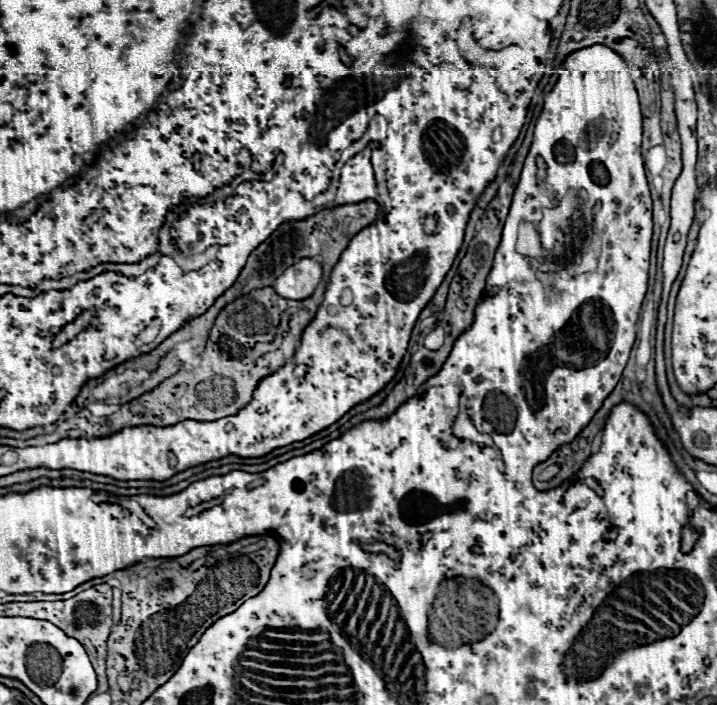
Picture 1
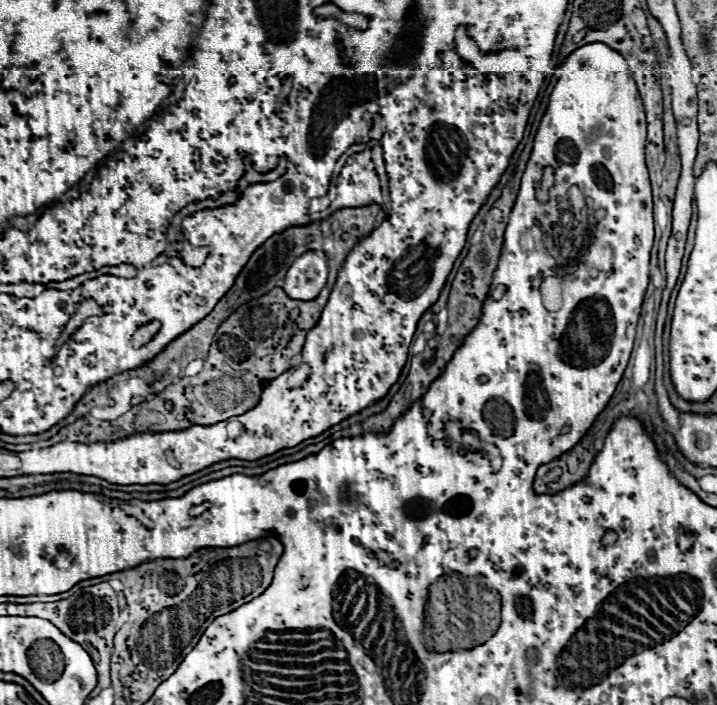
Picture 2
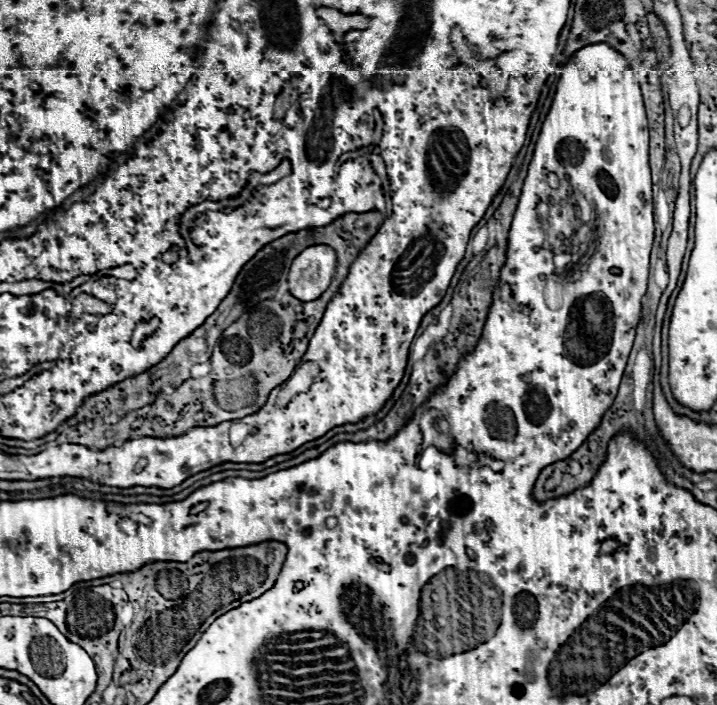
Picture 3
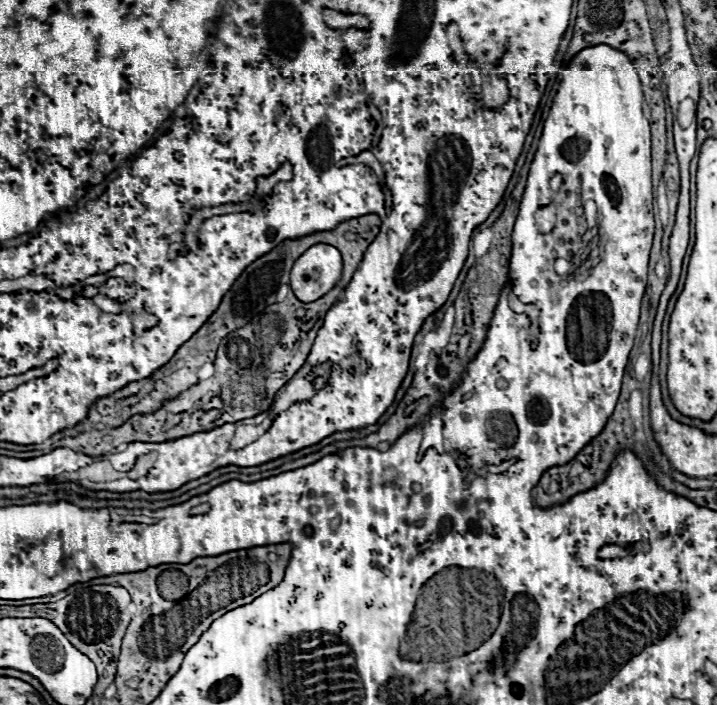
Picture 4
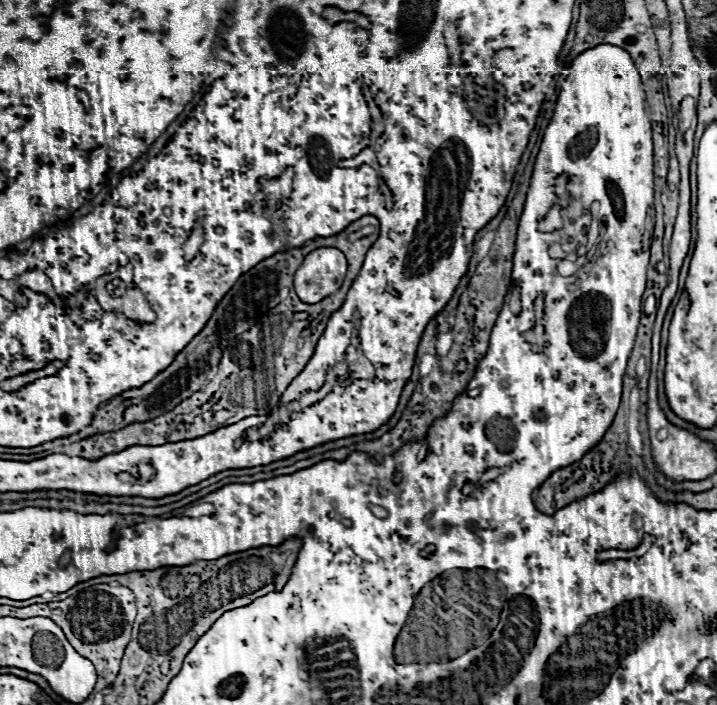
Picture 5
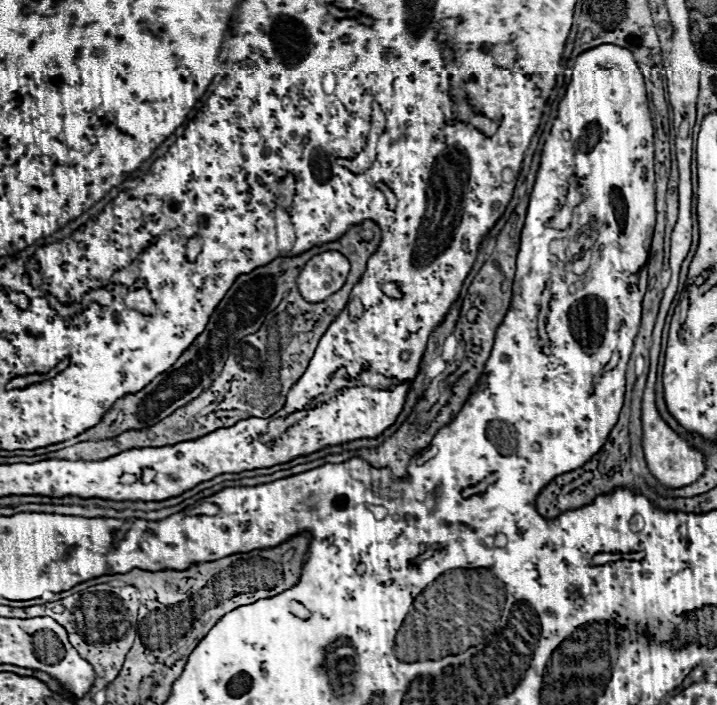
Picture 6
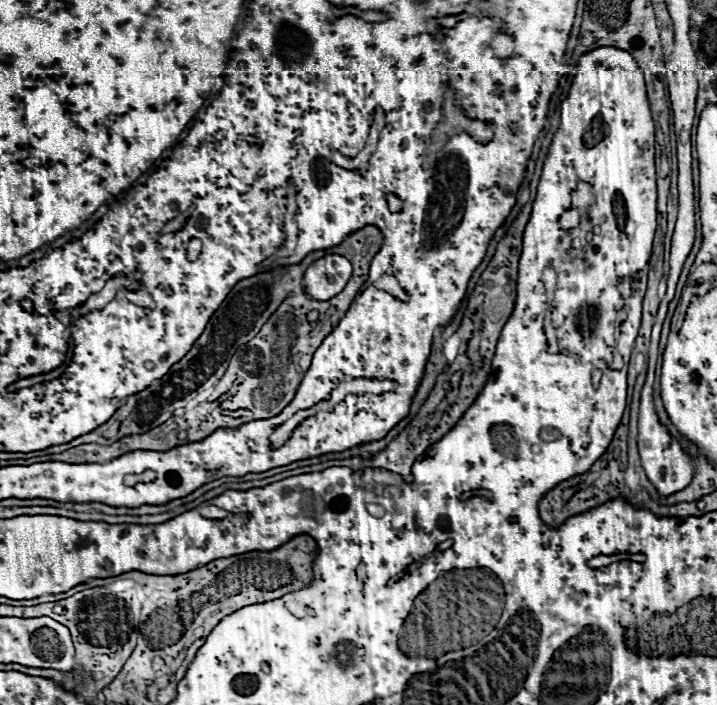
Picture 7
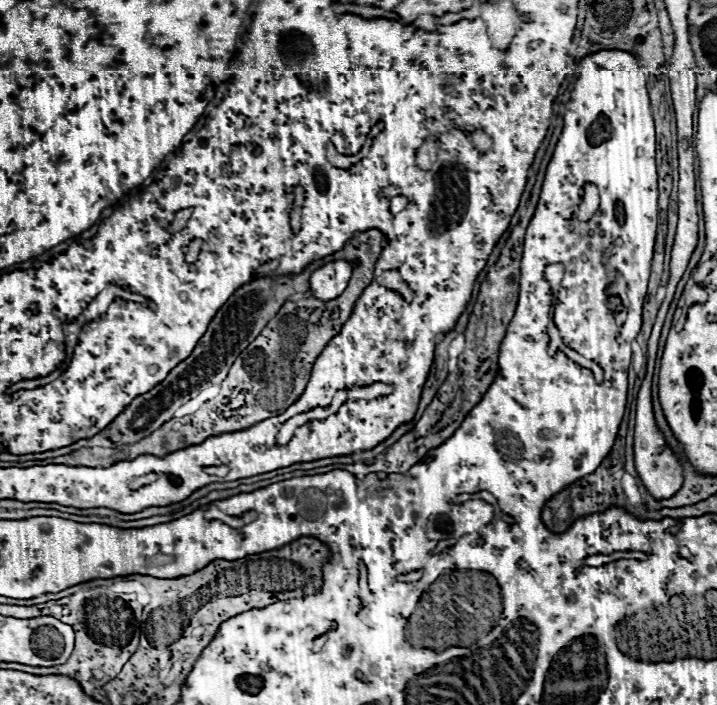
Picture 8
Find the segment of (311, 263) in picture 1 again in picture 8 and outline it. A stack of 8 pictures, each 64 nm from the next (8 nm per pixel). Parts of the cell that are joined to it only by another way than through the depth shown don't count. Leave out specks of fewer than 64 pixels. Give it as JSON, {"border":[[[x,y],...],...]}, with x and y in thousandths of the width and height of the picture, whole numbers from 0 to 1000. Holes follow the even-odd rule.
{"border":[[[480,369],[460,372],[449,380],[444,380],[441,386],[435,386],[432,411],[446,426],[466,426],[469,420],[474,420],[483,411],[488,389],[491,389],[491,380],[485,372],[480,372]]]}

